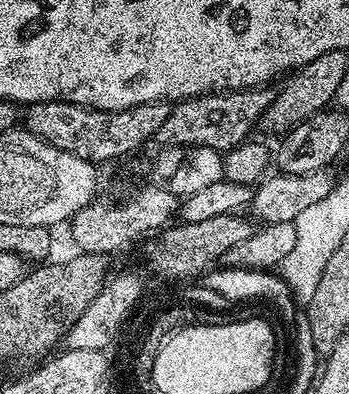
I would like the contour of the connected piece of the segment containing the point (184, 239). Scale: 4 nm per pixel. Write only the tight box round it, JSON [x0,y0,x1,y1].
[146,213,253,280]

